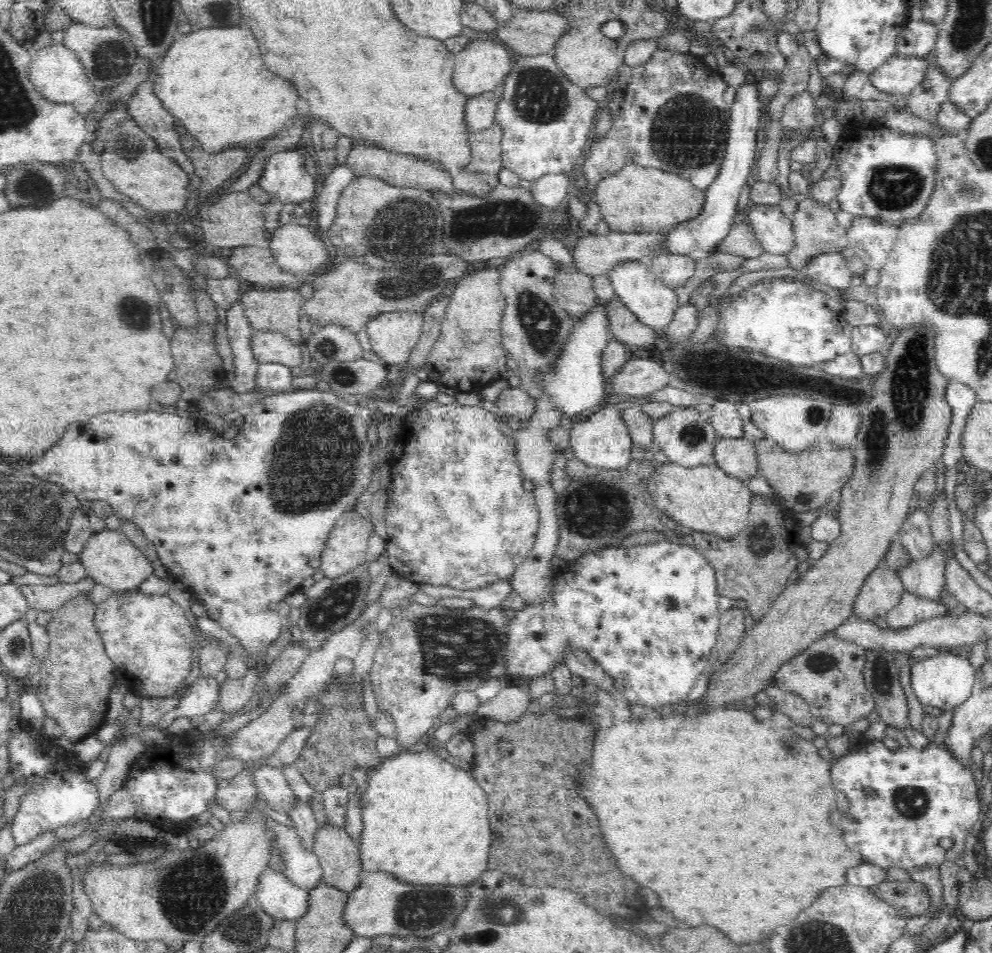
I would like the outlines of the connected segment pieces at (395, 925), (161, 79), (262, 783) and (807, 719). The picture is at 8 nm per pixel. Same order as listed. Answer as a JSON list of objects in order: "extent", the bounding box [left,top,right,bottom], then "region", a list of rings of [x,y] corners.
[{"extent":[342,871,468,936],"region":[[[376,871],[363,879],[349,893],[342,919],[355,936],[422,936],[448,932],[456,924],[460,912],[466,908],[468,890],[466,886],[446,884],[410,884],[388,872]]]},{"extent":[153,27,296,153],"region":[[[206,27],[186,36],[178,36],[166,52],[153,77],[153,92],[162,101],[164,109],[188,128],[188,133],[198,140],[205,152],[219,153],[238,142],[262,140],[282,130],[288,120],[296,118],[296,90],[282,78],[274,76],[262,62],[258,40],[250,30]]]},{"extent":[250,764,299,813],"region":[[[260,764],[250,772],[250,775],[258,787],[260,797],[269,808],[286,813],[290,812],[290,808],[298,802],[299,798],[294,795],[288,780],[279,768]]]},{"extent":[764,680,813,726],"region":[[[770,680],[770,684],[764,688],[764,691],[789,720],[792,719],[796,725],[812,726],[813,716],[810,705],[800,695],[776,687],[774,680]]]}]

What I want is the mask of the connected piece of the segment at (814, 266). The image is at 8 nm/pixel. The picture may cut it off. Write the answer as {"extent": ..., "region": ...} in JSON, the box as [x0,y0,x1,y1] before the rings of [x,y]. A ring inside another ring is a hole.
{"extent":[805,253,853,289],"region":[[[827,253],[812,258],[805,267],[806,275],[832,288],[847,289],[853,277],[848,265],[848,253]]]}

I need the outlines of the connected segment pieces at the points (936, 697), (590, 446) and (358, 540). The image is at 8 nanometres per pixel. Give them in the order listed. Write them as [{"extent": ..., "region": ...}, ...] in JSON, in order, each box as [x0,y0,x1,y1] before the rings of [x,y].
[{"extent":[911,651,975,711],"region":[[[942,651],[911,665],[911,687],[922,705],[936,706],[942,711],[952,710],[975,691],[975,667],[960,655]]]},{"extent":[568,401,633,470],"region":[[[626,401],[614,405],[604,403],[586,421],[568,425],[571,430],[570,444],[574,451],[574,459],[599,469],[620,470],[627,467],[632,460],[633,442],[622,419],[624,408],[628,408]]]},{"extent":[320,511,372,579],"region":[[[348,511],[330,532],[322,552],[320,569],[324,576],[335,579],[366,561],[368,536],[372,529],[356,511]]]}]

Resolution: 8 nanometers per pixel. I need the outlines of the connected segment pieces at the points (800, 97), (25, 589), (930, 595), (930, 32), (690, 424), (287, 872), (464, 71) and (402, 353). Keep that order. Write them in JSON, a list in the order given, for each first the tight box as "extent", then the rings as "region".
[{"extent":[782,90,822,136],"region":[[[807,90],[792,97],[789,104],[784,108],[782,120],[783,130],[789,135],[799,128],[808,129],[812,136],[815,136],[816,128],[822,119],[818,118],[815,99]]]},{"extent":[18,576,95,611],"region":[[[88,576],[75,583],[58,583],[55,586],[18,586],[29,602],[30,608],[37,611],[56,610],[78,596],[90,594],[95,582]]]},{"extent":[896,541,954,601],"region":[[[953,541],[948,548],[934,544],[930,556],[913,559],[908,566],[896,571],[902,579],[905,591],[922,599],[936,601],[945,590],[945,566],[950,557],[954,557]]]},{"extent":[897,21,939,57],"region":[[[908,21],[906,28],[897,39],[897,55],[919,57],[928,55],[935,49],[939,28],[930,21]]]},{"extent":[652,407,720,468],"region":[[[677,407],[670,414],[655,421],[652,433],[654,433],[655,448],[666,454],[670,462],[686,468],[714,462],[715,444],[720,438],[712,423],[708,421],[708,414],[704,409],[698,411],[696,407]]]},{"extent":[265,816,323,891],"region":[[[270,816],[265,817],[266,827],[272,828],[282,861],[284,861],[283,874],[290,882],[305,891],[312,890],[322,880],[323,868],[319,858],[313,851],[306,850],[301,843],[300,837],[294,827],[276,822]]]},{"extent":[452,37,514,99],"region":[[[494,37],[469,42],[464,50],[456,55],[452,81],[456,89],[469,99],[486,91],[499,91],[502,82],[513,67],[514,58],[510,49],[497,42]]]},{"extent":[364,311,422,366],"region":[[[396,311],[372,317],[364,329],[369,336],[371,350],[389,366],[402,365],[410,358],[421,337],[422,327],[422,313]]]}]

